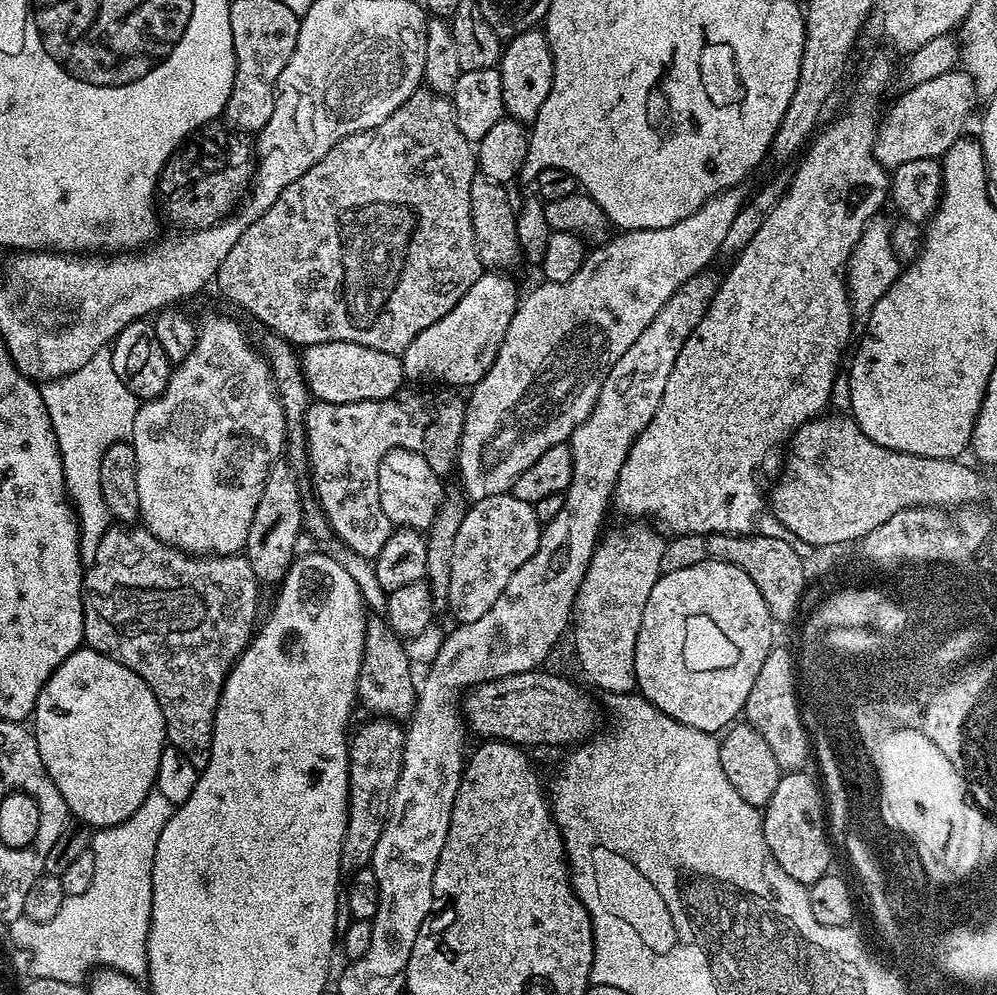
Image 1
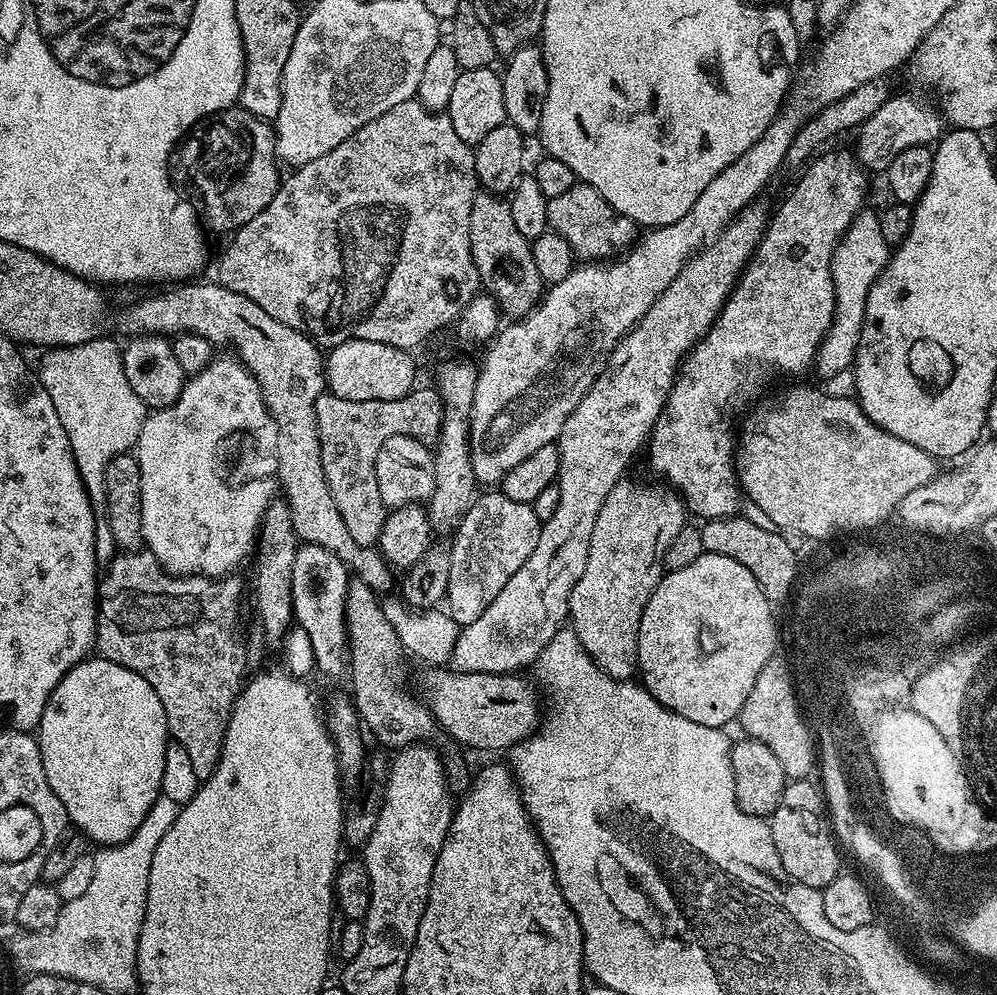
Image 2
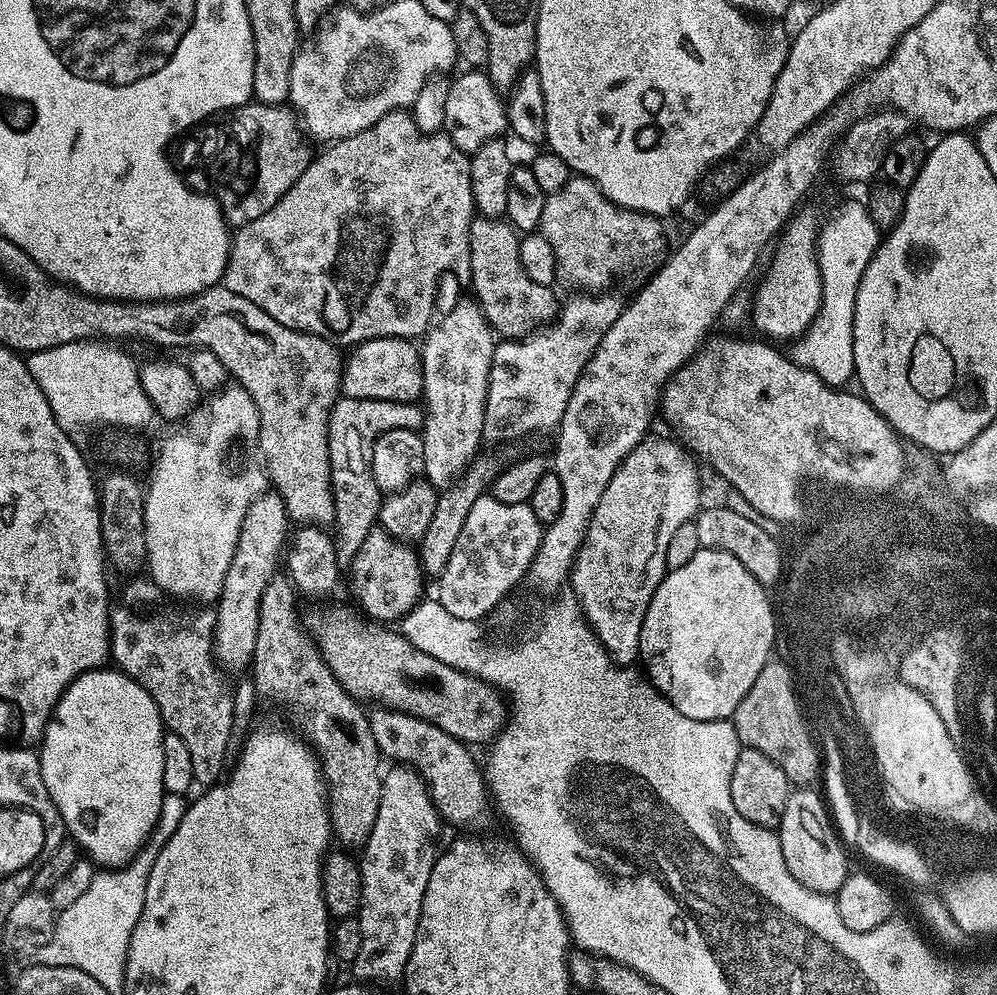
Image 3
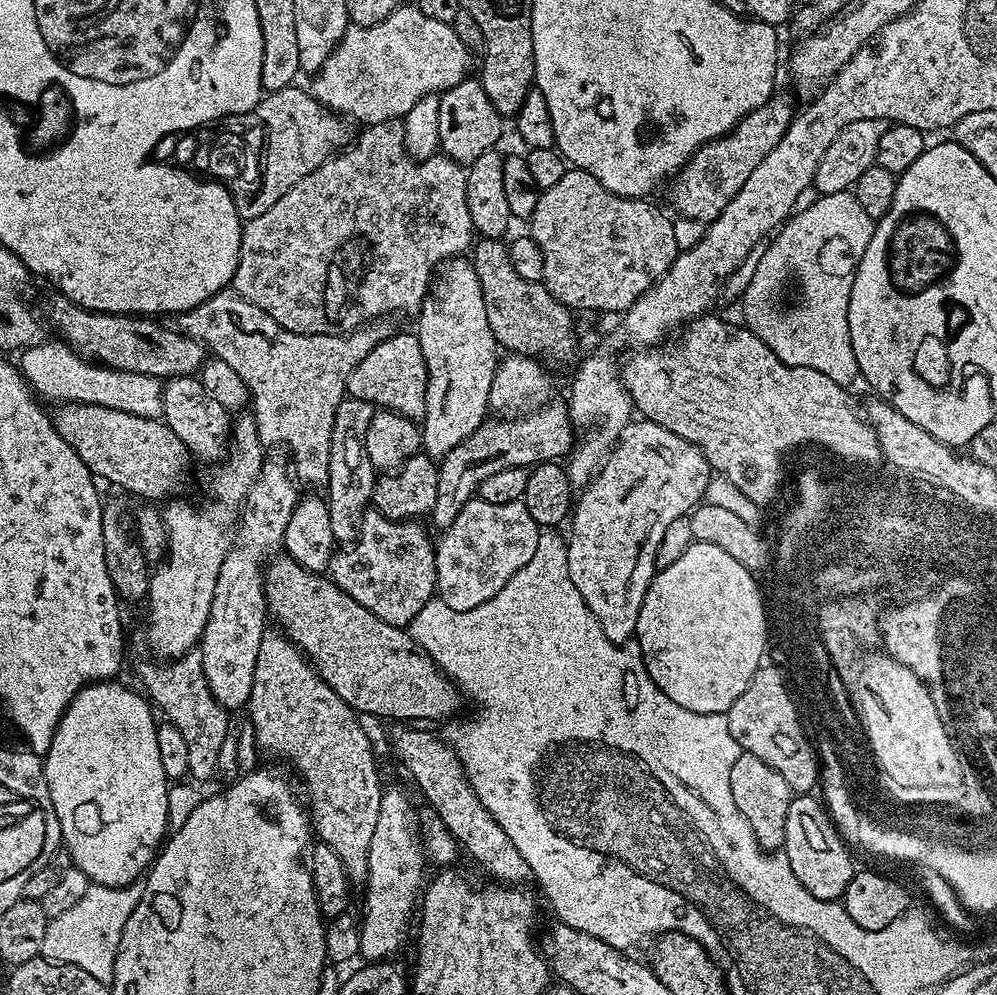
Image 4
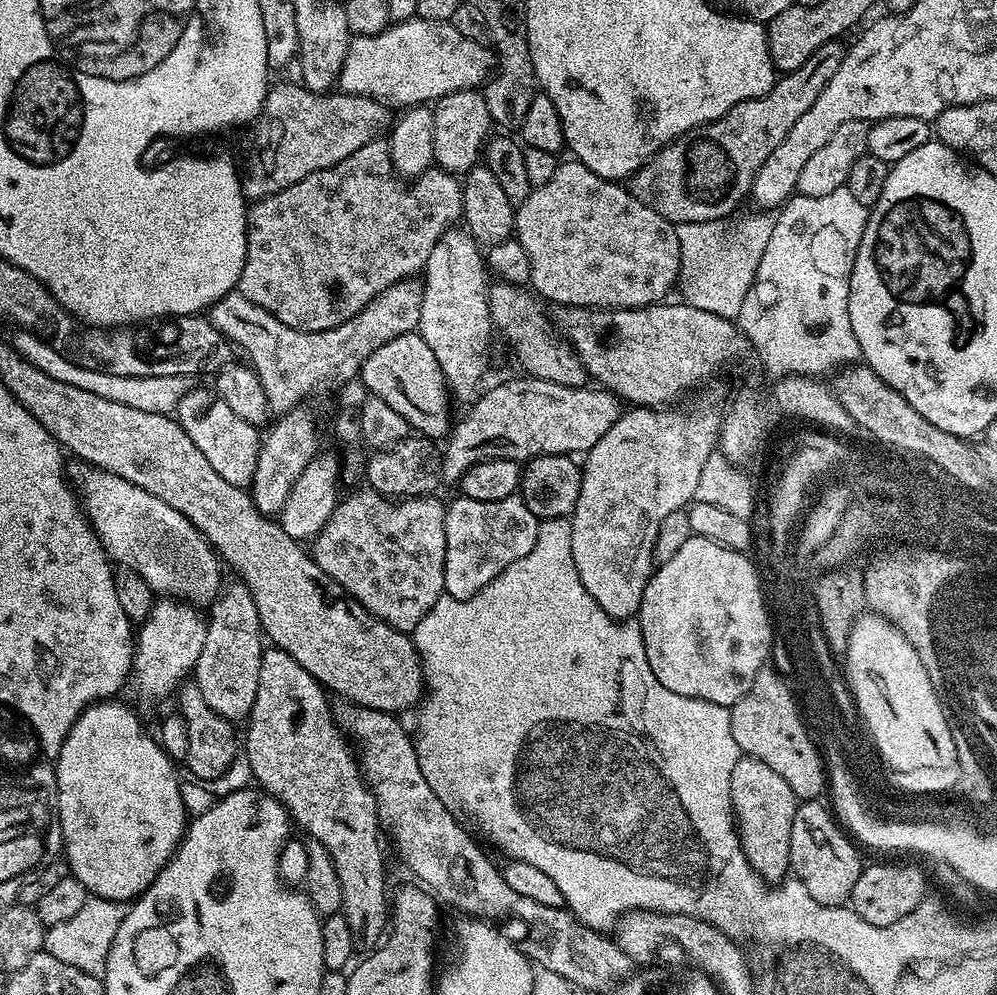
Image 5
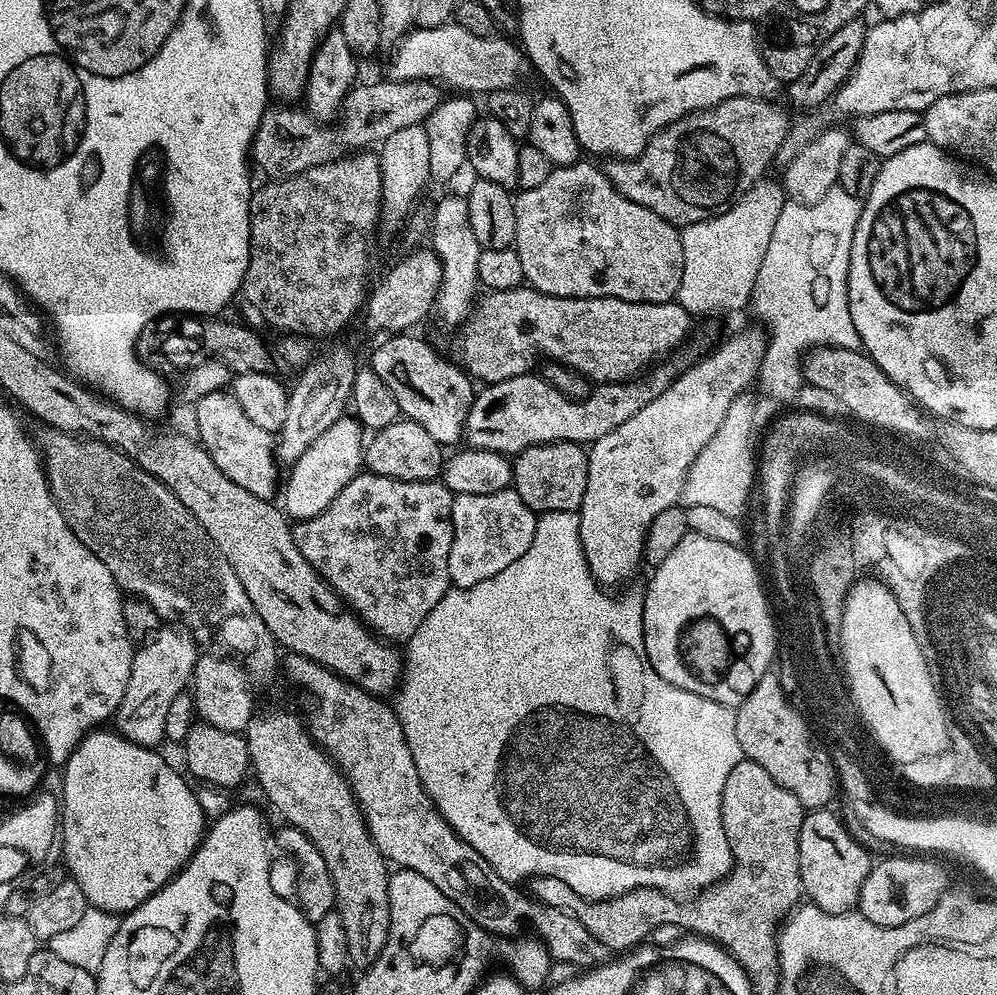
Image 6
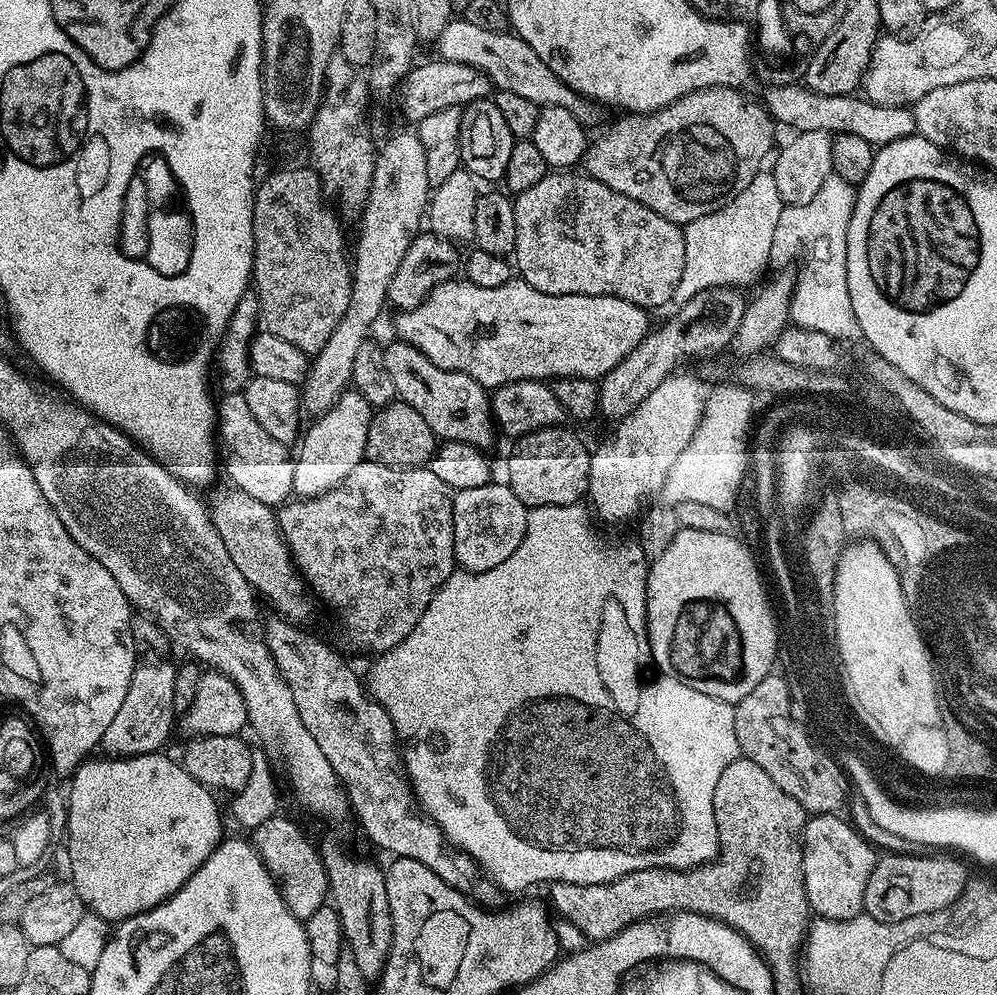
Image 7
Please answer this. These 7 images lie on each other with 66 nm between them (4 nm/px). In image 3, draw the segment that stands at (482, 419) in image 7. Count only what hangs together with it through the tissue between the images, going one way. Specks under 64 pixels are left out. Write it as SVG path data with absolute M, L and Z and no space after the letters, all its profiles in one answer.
M379 336L363 340L347 353L342 364L340 386L344 396L355 400L389 400L416 402L424 395L424 375L420 348L411 340L397 336Z

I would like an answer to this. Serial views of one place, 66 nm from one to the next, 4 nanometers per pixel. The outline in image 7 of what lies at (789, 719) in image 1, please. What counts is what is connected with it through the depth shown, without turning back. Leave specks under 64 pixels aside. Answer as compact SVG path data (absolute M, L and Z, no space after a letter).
M777 674L762 678L762 682L758 682L758 686L754 686L754 690L746 694L746 698L737 700L734 707L736 710L734 734L738 738L740 755L743 759L762 766L762 770L770 774L770 779L780 789L786 790L786 794L790 794L790 798L794 798L794 802L798 802L798 806L802 806L805 813L812 816L830 816L841 811L844 799L847 798L848 792L850 794L850 780L831 756L826 754L820 756L820 752L812 752L812 748L808 748L808 740L800 736L800 728L796 728L796 724L792 724L792 720L784 716L785 694L782 678Z

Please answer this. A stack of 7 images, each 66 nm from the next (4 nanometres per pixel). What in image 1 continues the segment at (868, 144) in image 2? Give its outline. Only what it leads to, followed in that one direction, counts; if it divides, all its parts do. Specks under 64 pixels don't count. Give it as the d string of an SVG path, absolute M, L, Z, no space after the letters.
M953 70L938 78L930 78L930 82L922 82L922 86L901 91L896 101L888 108L888 113L883 113L878 124L876 141L874 142L874 158L883 168L893 170L902 166L904 162L912 162L918 158L937 159L954 146L954 142L965 135L964 123L972 112L972 99L977 99L978 93L972 84L972 79L963 70Z

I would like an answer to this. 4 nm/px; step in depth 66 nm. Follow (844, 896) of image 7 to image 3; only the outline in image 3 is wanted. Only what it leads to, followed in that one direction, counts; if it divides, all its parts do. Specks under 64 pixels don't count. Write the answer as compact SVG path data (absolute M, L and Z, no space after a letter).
M800 786L788 797L778 825L782 858L786 858L786 870L790 870L802 886L815 892L835 894L842 882L846 882L850 871L848 852L834 827L825 797L814 789L812 786Z

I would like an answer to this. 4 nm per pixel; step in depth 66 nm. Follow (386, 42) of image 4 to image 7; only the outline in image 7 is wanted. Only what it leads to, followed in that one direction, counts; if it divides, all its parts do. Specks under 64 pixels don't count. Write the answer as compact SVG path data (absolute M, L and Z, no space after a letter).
M453 18L435 40L434 48L440 51L437 52L439 59L462 62L479 70L488 77L493 89L518 94L518 98L526 98L526 102L534 102L546 108L566 106L566 110L573 112L579 120L589 119L593 105L574 89L568 88L566 82L562 82L562 78L558 78L558 74L554 74L554 70L550 70L550 66L546 66L538 54L534 54L531 46L511 31L482 30L462 18Z

